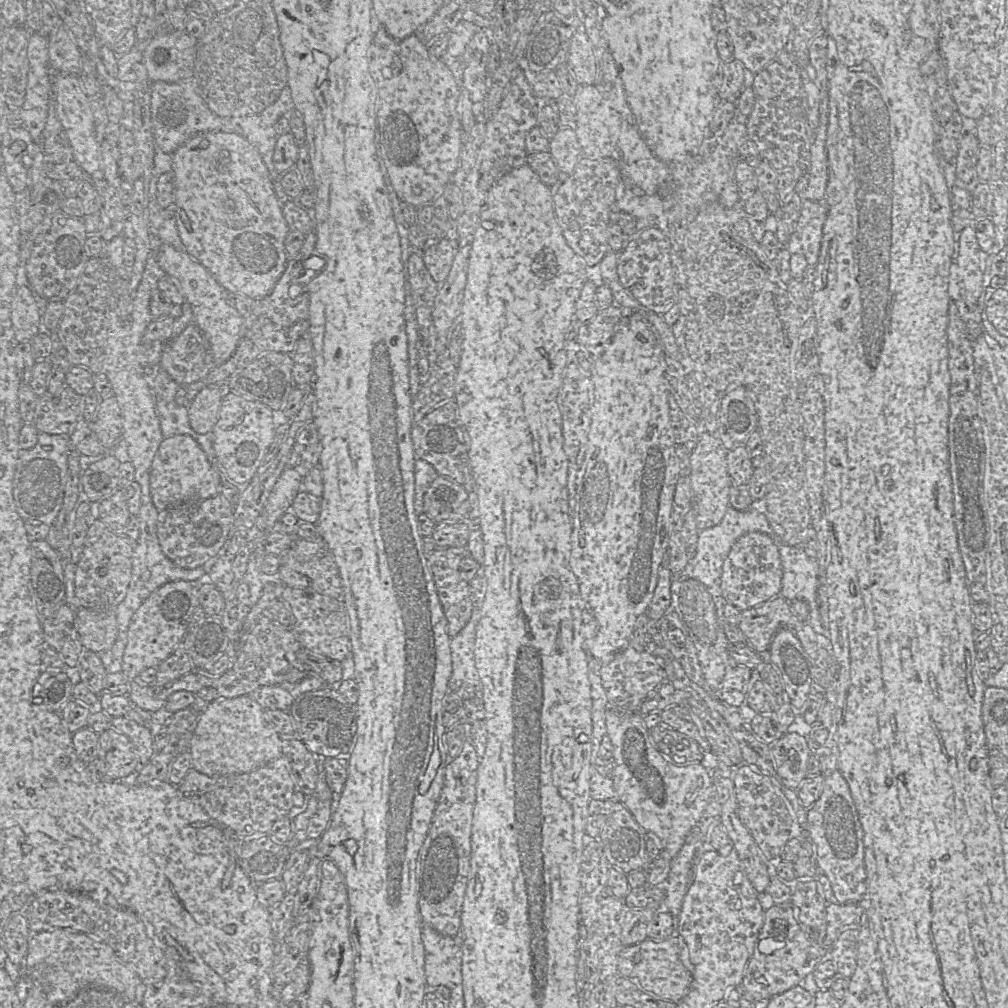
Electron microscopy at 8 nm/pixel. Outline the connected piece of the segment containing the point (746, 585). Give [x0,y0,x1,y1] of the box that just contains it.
[721,532,781,611]

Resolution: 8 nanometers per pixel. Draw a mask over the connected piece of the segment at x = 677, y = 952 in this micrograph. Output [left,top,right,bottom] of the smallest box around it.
[619,934,692,1003]

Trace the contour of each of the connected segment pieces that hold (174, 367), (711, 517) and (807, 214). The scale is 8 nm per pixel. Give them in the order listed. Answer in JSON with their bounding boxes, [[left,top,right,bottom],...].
[[159,322,215,385],[689,431,732,532],[788,200,827,280]]

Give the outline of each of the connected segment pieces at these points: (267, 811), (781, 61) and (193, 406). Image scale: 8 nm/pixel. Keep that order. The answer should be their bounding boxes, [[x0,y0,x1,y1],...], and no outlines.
[[177,756,296,838],[747,49,814,171],[187,386,221,433]]

